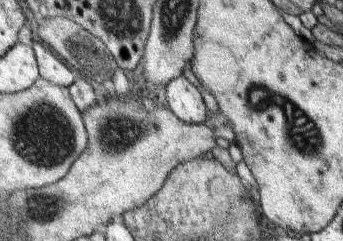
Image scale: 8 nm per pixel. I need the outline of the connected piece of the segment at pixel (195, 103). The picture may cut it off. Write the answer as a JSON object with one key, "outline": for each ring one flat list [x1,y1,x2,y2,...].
{"outline":[[181,75,175,77,166,86,167,106,181,119,188,123,204,123,211,113,205,106,201,90]]}

